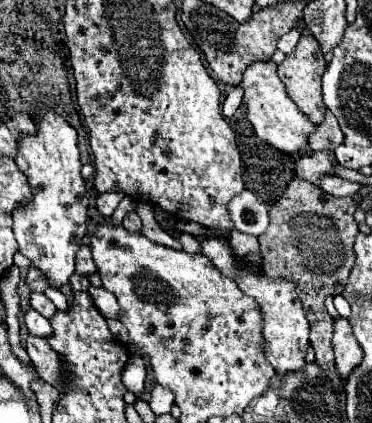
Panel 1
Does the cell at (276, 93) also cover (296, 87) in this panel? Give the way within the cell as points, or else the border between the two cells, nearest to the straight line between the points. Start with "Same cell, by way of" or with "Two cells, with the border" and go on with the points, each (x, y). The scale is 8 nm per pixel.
Two cells, with the border (278, 65), (277, 73), (285, 84), (289, 97), (313, 123), (317, 124)

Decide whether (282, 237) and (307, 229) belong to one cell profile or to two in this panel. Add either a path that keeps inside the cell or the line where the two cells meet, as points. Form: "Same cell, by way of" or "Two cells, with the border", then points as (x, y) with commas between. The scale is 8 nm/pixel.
Same cell, by way of (294, 235)

